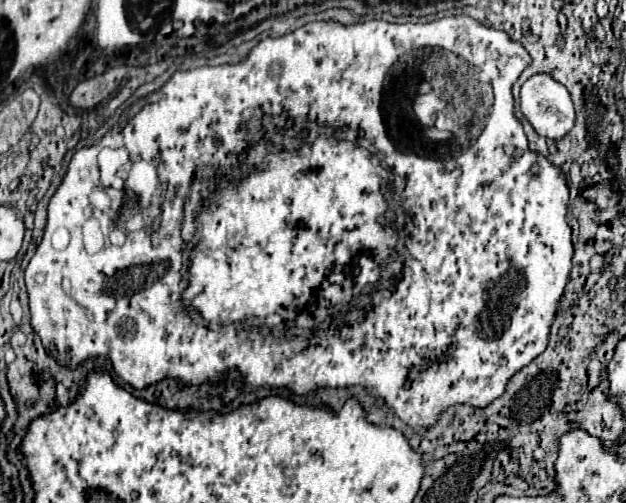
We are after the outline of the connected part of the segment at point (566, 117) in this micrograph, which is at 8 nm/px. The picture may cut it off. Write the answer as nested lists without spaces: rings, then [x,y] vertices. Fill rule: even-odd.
[[[534,74],[522,84],[520,92],[520,106],[522,114],[528,118],[528,122],[534,126],[534,130],[550,140],[560,140],[568,130],[574,126],[574,106],[570,100],[568,90],[556,82],[550,74]]]

